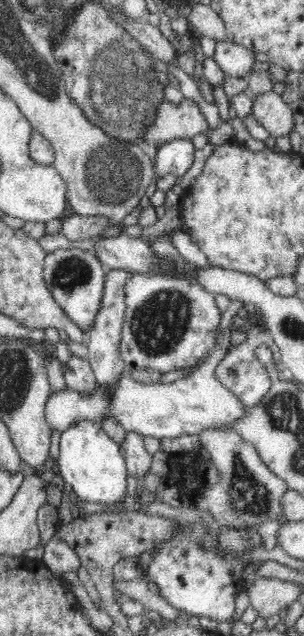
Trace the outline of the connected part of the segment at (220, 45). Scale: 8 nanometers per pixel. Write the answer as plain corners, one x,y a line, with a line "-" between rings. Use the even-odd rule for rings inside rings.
231,41
217,42
214,60
227,75
236,78
247,77
255,68
257,53

